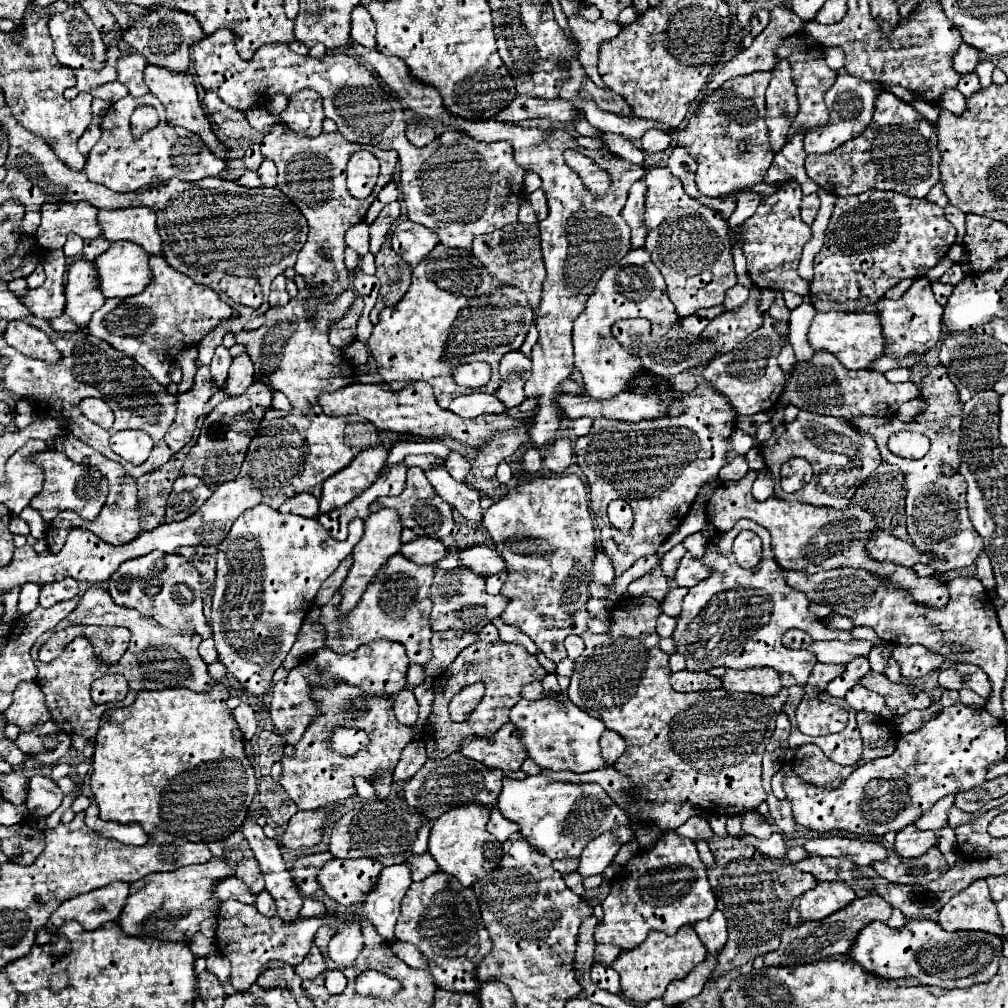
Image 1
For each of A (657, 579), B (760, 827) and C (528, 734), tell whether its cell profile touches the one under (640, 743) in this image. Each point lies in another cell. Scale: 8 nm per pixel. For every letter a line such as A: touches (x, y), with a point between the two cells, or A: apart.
A: touches (646, 594)
B: touches (748, 811)
C: touches (585, 710)

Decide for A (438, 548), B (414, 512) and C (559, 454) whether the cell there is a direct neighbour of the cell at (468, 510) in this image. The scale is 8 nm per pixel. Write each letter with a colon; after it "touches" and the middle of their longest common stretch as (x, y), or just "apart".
A: apart
B: touches (436, 492)
C: apart

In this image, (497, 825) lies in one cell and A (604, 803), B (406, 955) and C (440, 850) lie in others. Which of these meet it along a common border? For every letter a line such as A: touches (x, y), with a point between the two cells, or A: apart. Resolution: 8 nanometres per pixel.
A: touches (507, 818)
B: apart
C: touches (488, 830)

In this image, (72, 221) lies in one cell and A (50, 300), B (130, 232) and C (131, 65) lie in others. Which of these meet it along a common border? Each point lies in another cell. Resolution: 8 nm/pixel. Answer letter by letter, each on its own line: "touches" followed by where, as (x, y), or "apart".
A: touches (53, 250)
B: touches (99, 222)
C: apart

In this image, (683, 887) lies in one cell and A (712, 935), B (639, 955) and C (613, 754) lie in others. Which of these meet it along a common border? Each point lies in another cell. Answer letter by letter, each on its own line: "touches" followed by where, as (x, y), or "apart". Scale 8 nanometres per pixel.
A: touches (705, 918)
B: touches (657, 930)
C: apart

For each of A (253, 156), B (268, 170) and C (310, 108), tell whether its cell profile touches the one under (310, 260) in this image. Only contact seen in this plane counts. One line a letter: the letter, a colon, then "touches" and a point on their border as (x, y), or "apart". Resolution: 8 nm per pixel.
A: touches (260, 151)
B: touches (276, 169)
C: touches (297, 133)

